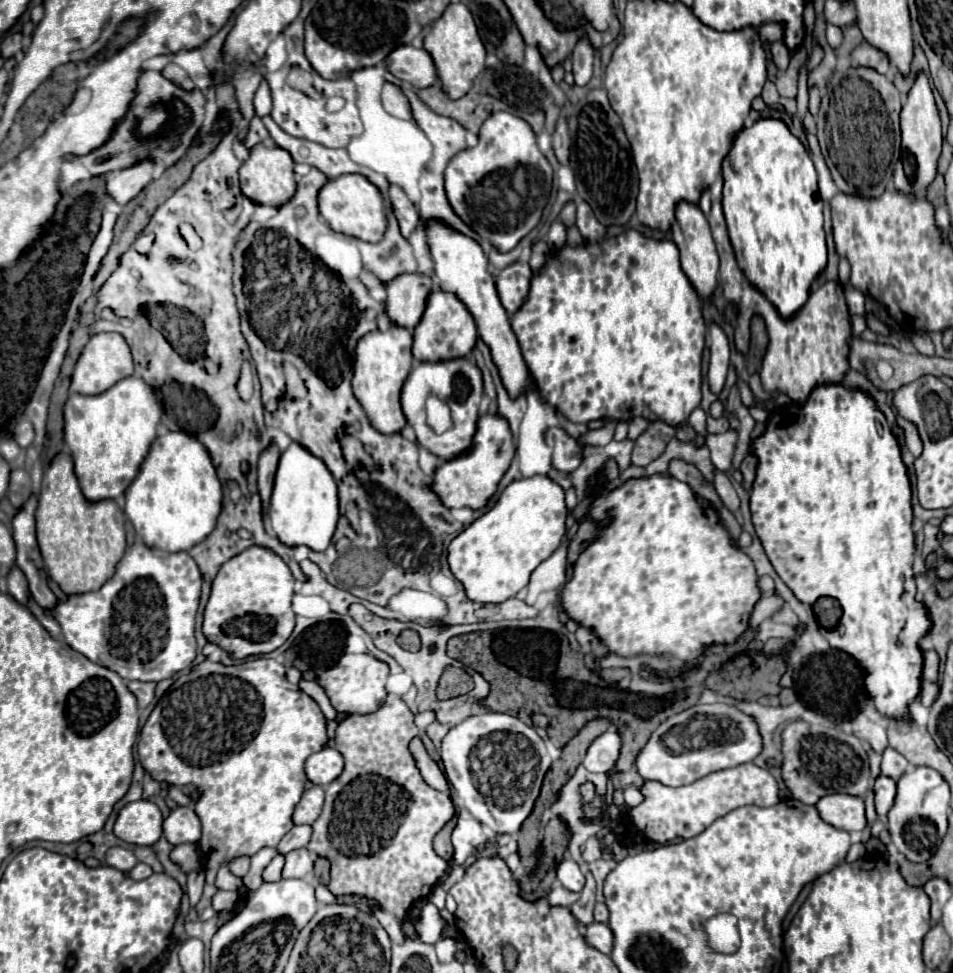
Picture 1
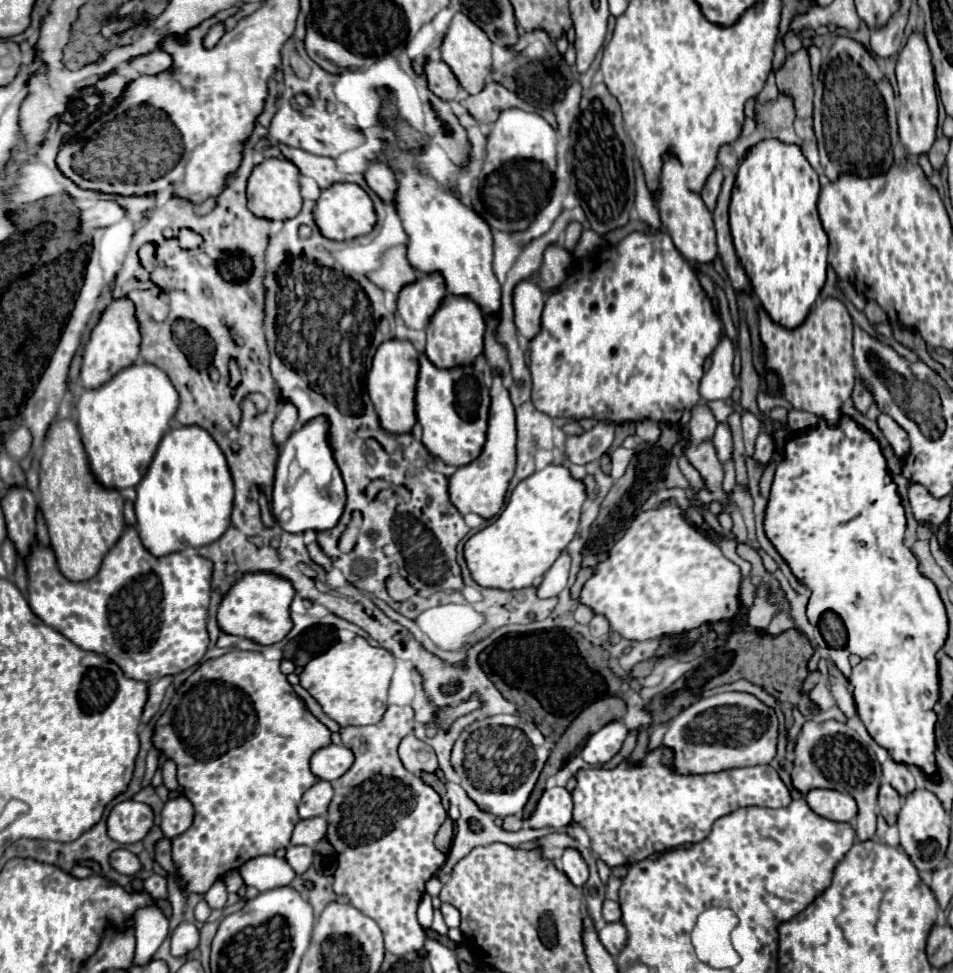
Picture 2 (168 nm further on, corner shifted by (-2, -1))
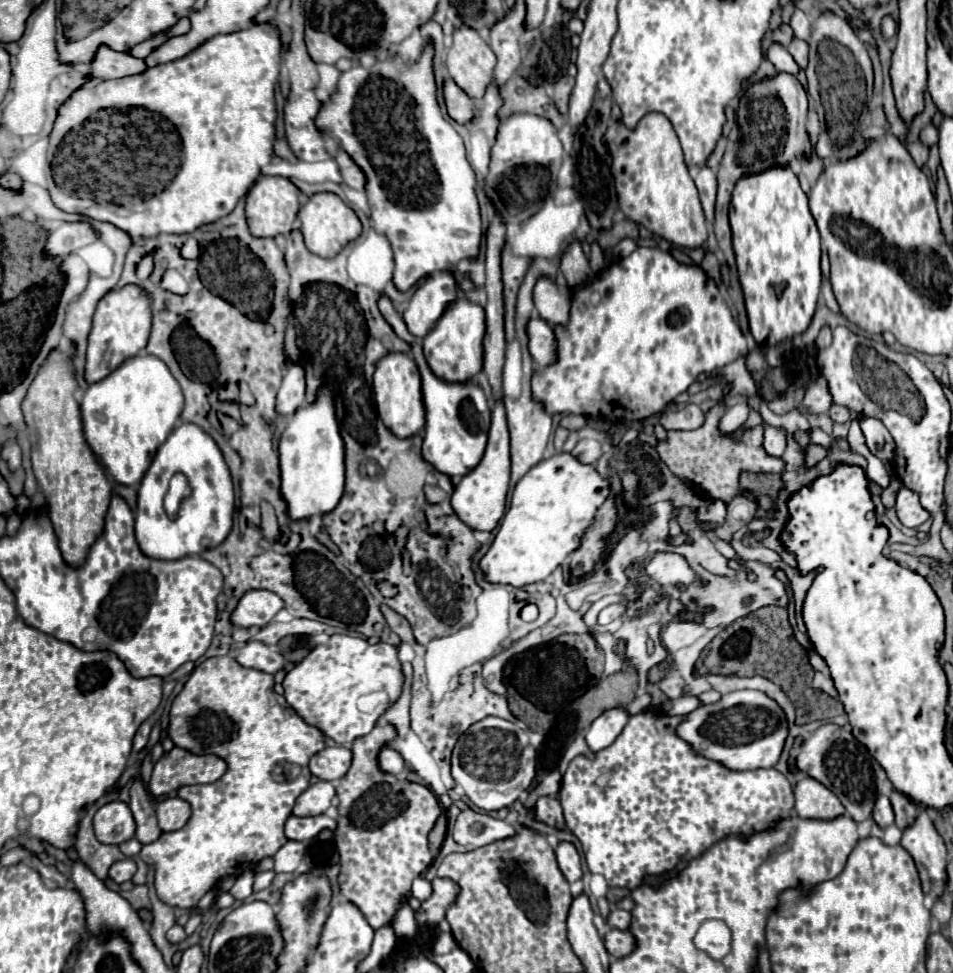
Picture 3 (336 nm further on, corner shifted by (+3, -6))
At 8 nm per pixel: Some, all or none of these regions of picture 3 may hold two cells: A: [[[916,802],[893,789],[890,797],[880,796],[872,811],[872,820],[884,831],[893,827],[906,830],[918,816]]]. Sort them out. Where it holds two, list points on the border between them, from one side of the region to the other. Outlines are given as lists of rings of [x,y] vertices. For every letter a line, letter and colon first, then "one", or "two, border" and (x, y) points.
A: two, border (890, 797), (889, 801), (894, 813), (895, 826)

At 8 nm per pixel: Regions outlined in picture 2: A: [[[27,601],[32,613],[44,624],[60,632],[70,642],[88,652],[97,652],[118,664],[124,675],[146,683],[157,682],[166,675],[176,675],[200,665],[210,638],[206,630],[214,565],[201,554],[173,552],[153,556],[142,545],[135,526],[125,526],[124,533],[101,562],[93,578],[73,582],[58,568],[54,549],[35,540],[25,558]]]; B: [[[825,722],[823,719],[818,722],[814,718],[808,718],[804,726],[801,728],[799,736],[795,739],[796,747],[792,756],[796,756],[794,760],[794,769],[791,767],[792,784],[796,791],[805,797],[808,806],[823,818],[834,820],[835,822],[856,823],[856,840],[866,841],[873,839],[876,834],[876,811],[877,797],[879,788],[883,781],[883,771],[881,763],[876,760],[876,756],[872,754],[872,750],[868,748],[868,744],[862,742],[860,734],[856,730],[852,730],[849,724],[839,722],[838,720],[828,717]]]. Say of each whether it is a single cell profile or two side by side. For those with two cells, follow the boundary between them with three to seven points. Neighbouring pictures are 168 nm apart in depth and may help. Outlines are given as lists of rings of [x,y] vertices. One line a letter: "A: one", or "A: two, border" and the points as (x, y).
A: one
B: two, border (804, 796), (814, 787), (826, 787), (847, 793), (857, 806), (855, 819)

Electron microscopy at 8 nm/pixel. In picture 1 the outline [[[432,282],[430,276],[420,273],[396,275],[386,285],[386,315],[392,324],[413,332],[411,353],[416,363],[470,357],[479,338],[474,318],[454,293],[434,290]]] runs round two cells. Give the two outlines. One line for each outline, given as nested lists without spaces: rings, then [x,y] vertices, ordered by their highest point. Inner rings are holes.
[[[420,273],[396,275],[386,285],[386,315],[392,324],[413,332],[426,308],[427,297],[434,289],[430,276]]]
[[[441,288],[429,293],[426,308],[418,325],[413,329],[413,344],[411,353],[416,363],[445,361],[456,358],[470,357],[470,351],[475,351],[478,332],[476,322],[466,305],[454,295]]]

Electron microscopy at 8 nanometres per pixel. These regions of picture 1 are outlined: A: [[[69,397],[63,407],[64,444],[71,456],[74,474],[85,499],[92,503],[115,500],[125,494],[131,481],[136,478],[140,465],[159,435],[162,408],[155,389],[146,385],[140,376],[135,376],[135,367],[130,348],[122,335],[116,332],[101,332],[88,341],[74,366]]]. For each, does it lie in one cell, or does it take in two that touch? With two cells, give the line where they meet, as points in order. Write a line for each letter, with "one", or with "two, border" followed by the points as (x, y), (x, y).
A: two, border (134, 375), (118, 380), (97, 394), (72, 391), (70, 393)

